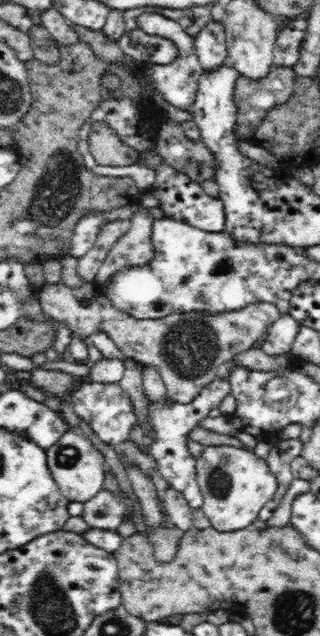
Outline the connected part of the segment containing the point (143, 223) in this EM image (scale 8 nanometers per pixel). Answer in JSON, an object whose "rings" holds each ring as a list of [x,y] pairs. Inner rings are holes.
{"rings":[[[148,209],[131,218],[130,229],[118,239],[116,244],[112,244],[95,276],[93,283],[97,289],[102,288],[108,280],[112,279],[118,270],[140,266],[153,258],[151,232],[154,221]]]}

